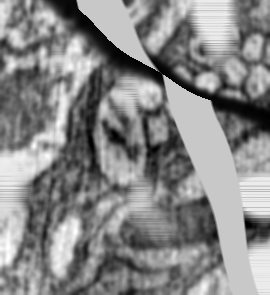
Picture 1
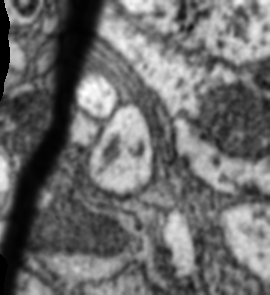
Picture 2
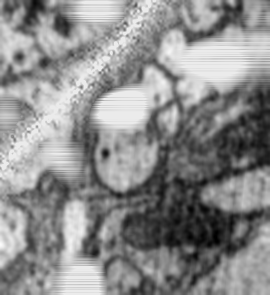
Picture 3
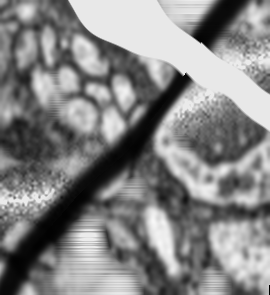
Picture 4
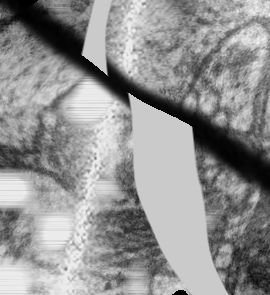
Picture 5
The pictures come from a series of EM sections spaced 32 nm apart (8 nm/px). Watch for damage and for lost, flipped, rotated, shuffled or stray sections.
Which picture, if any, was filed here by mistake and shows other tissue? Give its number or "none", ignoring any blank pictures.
5

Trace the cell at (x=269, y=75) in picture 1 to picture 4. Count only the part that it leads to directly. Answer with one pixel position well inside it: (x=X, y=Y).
(x=42, y=82)

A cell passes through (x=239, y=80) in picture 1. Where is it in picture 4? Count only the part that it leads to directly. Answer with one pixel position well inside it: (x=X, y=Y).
(x=68, y=78)

